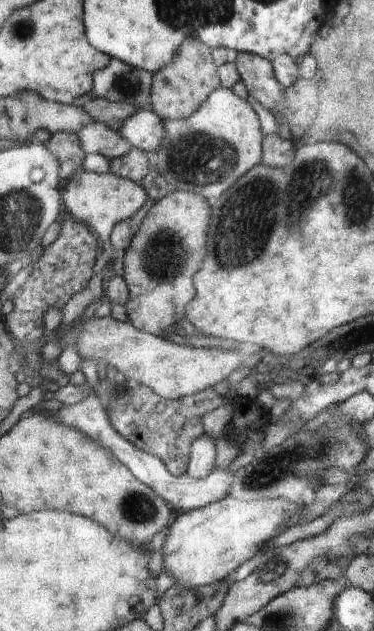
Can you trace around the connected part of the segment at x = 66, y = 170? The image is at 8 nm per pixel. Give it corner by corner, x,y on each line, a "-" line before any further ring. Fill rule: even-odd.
69,132
54,133
47,146
58,157
62,176
65,176
67,180
80,170
85,153
77,134

